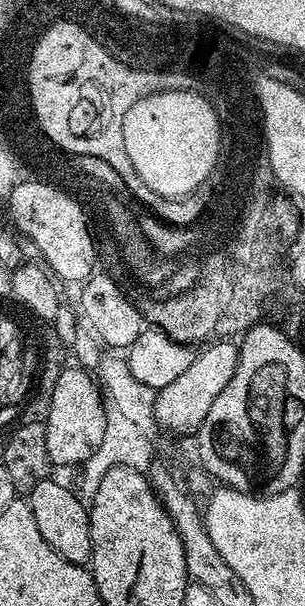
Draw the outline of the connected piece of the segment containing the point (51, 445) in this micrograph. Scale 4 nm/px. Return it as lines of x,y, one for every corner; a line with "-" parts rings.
64,367
61,370
52,393
46,397
48,418
44,417
42,422
45,427
46,449
53,466
82,466
94,455
102,443
102,437
110,431
106,397
97,378
85,368
73,368

